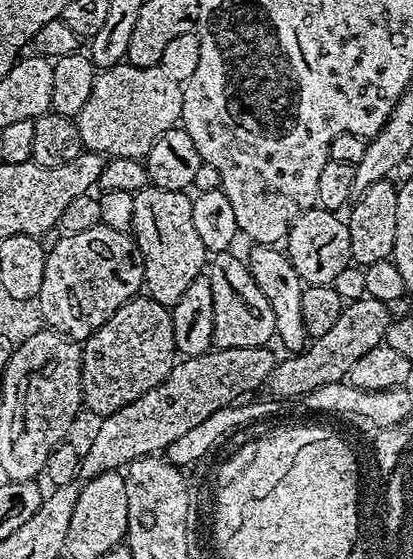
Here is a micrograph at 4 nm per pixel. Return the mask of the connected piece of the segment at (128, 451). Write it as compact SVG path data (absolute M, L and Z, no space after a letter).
M264 346L255 348L227 348L226 350L214 349L208 354L200 354L195 358L187 358L178 361L172 368L168 376L153 390L148 390L139 400L119 408L119 412L106 414L100 419L97 431L93 434L93 439L89 442L89 447L81 454L80 477L88 480L100 474L106 474L112 470L120 471L122 468L130 466L136 458L147 458L160 455L168 451L179 436L184 436L186 432L191 432L195 424L203 424L215 412L219 412L225 406L234 405L238 401L240 394L249 394L252 390L257 390L268 383L273 372L275 357L272 349Z

